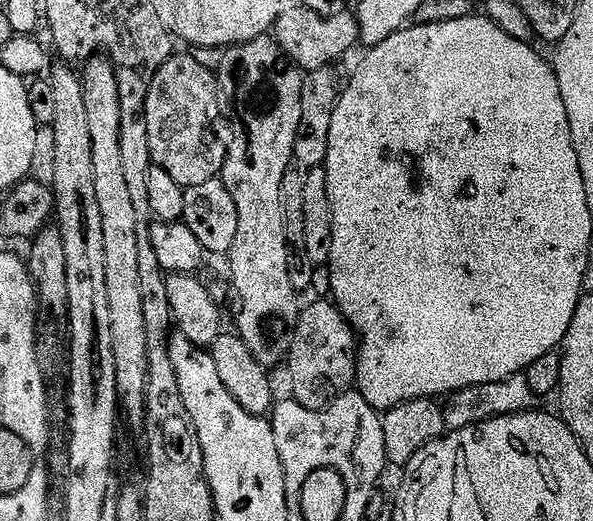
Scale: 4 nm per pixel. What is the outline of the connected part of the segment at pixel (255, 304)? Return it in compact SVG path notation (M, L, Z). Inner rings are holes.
M265 36L255 38L249 42L242 42L239 46L230 46L223 51L224 59L220 62L220 70L218 69L218 81L220 83L220 93L224 95L230 92L230 96L234 96L234 100L238 100L238 104L230 104L230 110L236 115L240 121L240 134L244 137L244 150L233 149L230 154L231 169L236 169L236 174L225 173L222 181L226 184L226 188L230 192L230 196L234 196L234 204L238 207L238 237L234 240L234 248L230 248L230 252L226 256L228 262L228 270L232 273L232 290L236 293L236 326L235 333L240 335L240 339L246 344L246 348L250 348L250 352L254 356L254 360L258 360L258 364L265 368L273 368L284 357L288 358L292 354L291 344L292 337L295 334L296 322L300 318L302 311L302 303L300 304L298 292L294 288L294 284L290 284L290 272L288 271L288 255L290 253L290 235L287 225L284 221L284 205L280 199L282 192L282 176L286 176L286 172L293 165L294 159L294 140L298 136L298 120L302 120L302 84L304 83L304 74L297 67L291 65L284 56L284 51L277 44L275 37Z

